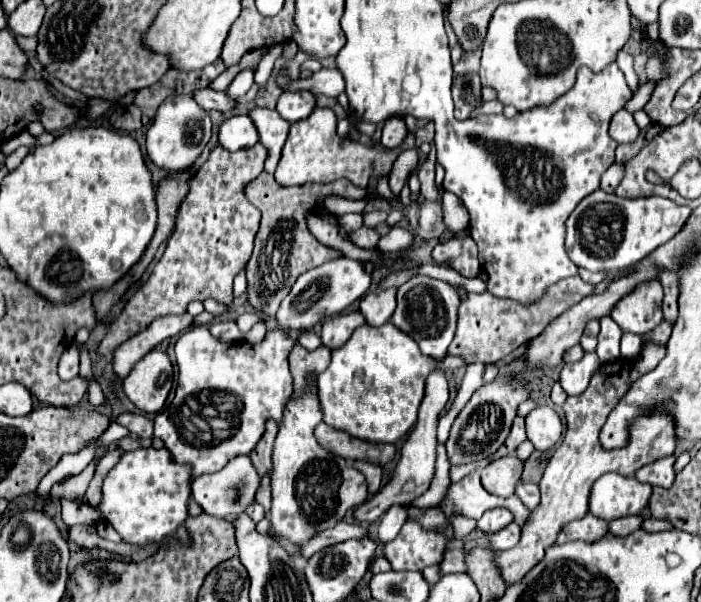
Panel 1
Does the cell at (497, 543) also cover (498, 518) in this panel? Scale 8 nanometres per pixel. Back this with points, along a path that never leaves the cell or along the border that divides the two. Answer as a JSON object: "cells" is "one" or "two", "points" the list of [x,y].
{"cells":"two","points":[[487,538],[491,534],[501,531],[502,529],[504,529],[504,527],[506,527],[506,525],[509,525],[511,522],[515,522]]}

